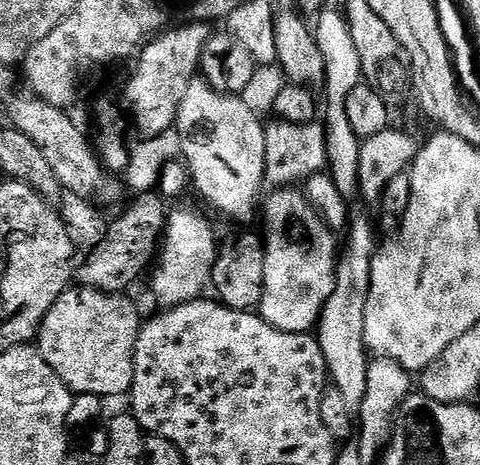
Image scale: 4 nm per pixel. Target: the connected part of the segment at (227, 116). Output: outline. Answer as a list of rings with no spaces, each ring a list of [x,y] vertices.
[[[193,77],[182,96],[182,104],[176,113],[174,123],[175,133],[178,132],[178,142],[189,172],[189,179],[199,194],[220,213],[238,221],[248,221],[256,212],[256,198],[260,188],[264,186],[265,166],[265,132],[263,121],[259,121],[251,108],[240,96],[223,94],[205,82],[203,77]]]

